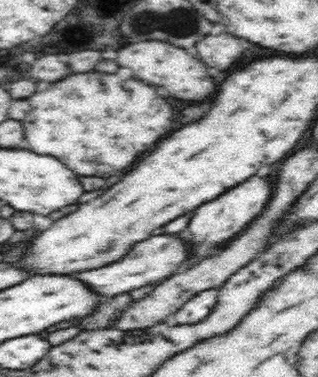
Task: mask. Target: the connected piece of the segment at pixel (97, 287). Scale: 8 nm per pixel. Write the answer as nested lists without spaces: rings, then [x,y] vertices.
[[[162,234],[162,236],[152,236],[148,240],[142,240],[142,242],[134,244],[122,260],[112,262],[112,264],[102,266],[102,268],[96,268],[96,270],[78,272],[78,274],[74,274],[74,278],[84,282],[96,294],[116,296],[116,294],[122,294],[122,292],[136,290],[140,286],[154,285],[161,278],[172,277],[180,270],[180,266],[184,266],[184,264],[188,264],[186,244],[182,244],[178,238]]]

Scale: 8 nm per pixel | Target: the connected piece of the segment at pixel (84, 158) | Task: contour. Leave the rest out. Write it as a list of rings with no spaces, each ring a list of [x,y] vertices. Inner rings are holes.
[[[74,74],[30,96],[32,110],[24,118],[30,150],[56,156],[70,170],[86,176],[112,176],[130,168],[172,130],[174,112],[152,86],[140,80],[116,82],[116,74]]]

